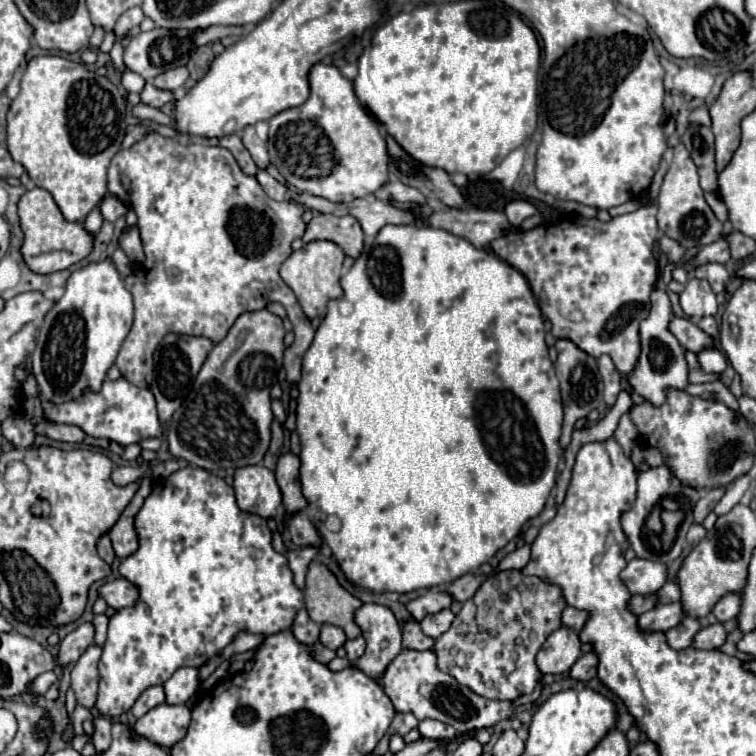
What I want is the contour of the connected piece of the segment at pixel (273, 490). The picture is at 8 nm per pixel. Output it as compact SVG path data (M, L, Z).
M264 465L238 469L234 475L234 491L242 511L260 515L264 519L276 517L282 505L282 493L276 483L276 475Z

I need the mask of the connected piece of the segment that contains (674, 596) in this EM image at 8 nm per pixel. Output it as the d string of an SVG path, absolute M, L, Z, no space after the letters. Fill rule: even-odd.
M670 580L665 583L665 585L657 592L660 599L659 604L671 603L680 600L681 592L677 581Z

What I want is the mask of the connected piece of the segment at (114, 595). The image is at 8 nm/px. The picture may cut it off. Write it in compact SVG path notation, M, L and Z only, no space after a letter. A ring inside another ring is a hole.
M114 579L114 581L106 581L100 589L98 595L108 603L108 607L114 609L122 609L122 607L130 607L136 603L138 599L138 589L136 585L132 585L126 579Z

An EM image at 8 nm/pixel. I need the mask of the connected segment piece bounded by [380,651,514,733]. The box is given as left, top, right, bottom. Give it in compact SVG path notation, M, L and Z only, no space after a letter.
M404 651L386 669L380 687L392 699L394 709L400 713L412 711L418 719L436 719L452 725L458 733L470 729L492 729L498 721L514 717L510 701L492 701L476 695L470 687L460 685L436 665L434 651Z

